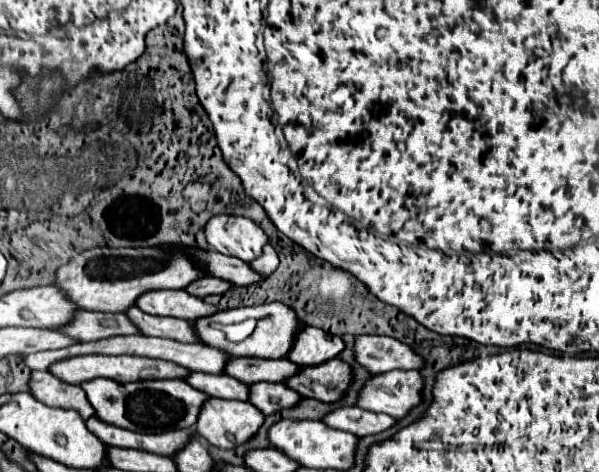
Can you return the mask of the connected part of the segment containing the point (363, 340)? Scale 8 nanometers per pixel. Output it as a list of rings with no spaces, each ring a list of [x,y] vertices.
[[[357,336],[353,356],[369,372],[421,368],[421,358],[407,344],[389,336]]]

